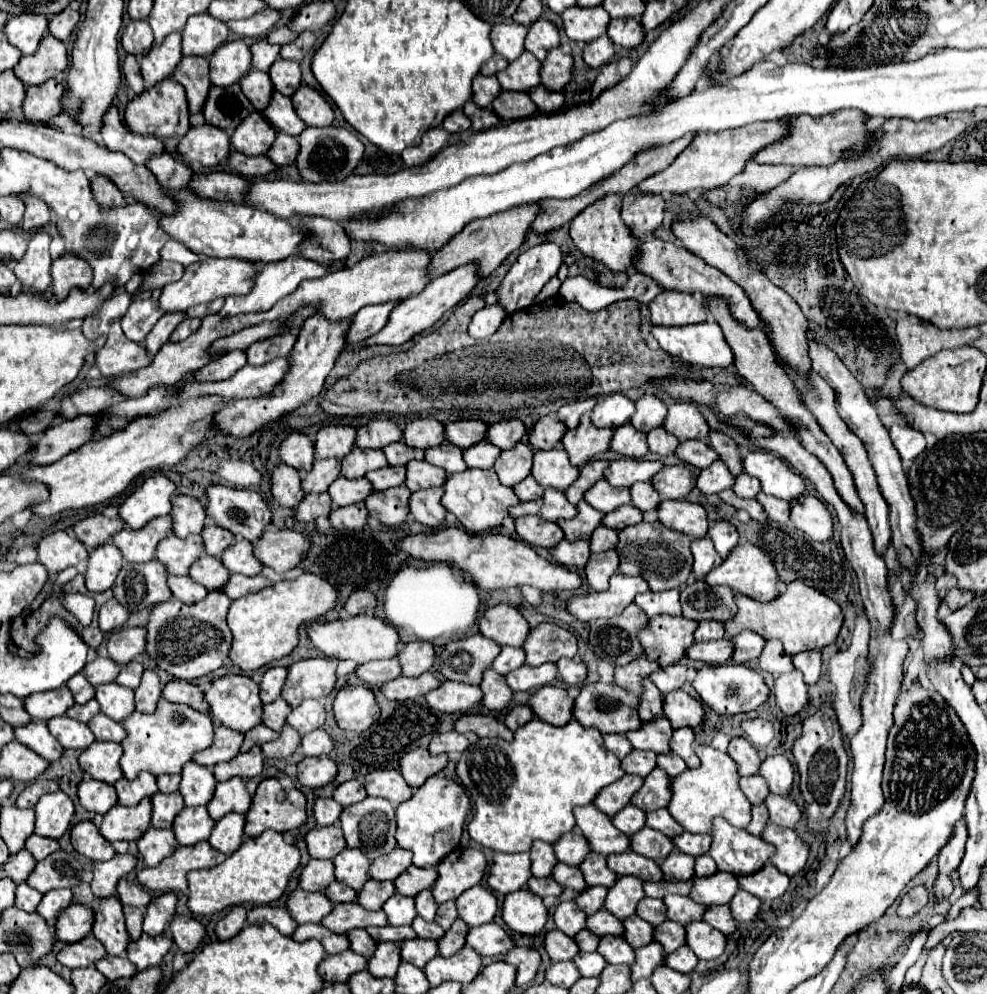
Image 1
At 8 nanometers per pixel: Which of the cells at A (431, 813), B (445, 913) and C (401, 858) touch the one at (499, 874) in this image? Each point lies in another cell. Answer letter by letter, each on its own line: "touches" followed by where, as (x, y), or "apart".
A: apart
B: apart
C: apart

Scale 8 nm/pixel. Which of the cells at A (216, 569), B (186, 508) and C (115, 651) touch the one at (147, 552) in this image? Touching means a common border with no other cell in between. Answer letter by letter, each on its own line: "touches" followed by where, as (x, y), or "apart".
A: apart
B: touches (171, 523)
C: apart

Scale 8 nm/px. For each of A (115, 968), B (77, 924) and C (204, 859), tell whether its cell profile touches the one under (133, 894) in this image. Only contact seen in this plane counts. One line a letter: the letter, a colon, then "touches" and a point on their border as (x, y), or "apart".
A: apart
B: apart
C: touches (143, 886)

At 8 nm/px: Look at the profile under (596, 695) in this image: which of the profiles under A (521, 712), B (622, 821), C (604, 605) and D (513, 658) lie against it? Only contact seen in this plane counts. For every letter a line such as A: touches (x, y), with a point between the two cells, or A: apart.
A: apart
B: apart
C: apart
D: apart

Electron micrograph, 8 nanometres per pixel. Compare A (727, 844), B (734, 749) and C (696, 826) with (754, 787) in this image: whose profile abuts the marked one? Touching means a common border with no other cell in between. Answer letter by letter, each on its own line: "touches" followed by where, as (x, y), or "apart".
A: apart
B: touches (748, 775)
C: touches (743, 792)

